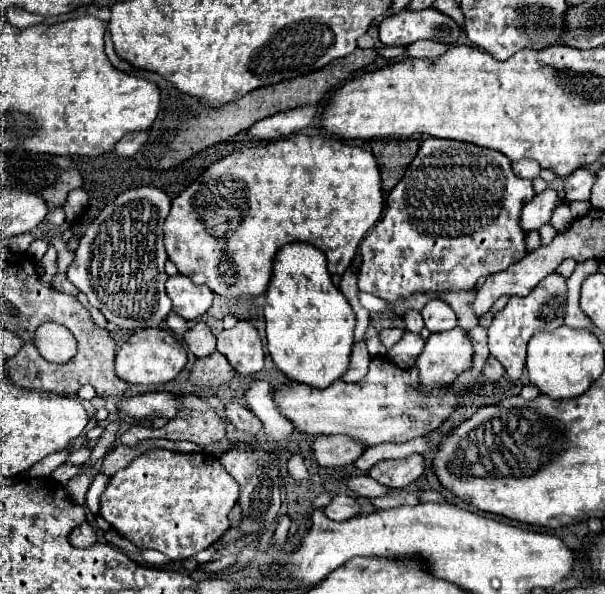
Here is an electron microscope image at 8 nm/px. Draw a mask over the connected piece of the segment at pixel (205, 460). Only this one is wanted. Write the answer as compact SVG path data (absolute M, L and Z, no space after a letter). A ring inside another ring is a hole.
M152 448L110 476L110 482L106 484L106 490L100 498L100 514L114 526L116 532L132 540L136 546L158 550L166 554L168 560L184 560L206 550L216 540L220 540L226 530L230 530L228 512L238 502L238 496L238 484L234 478L230 478L216 456L204 452L184 454Z

